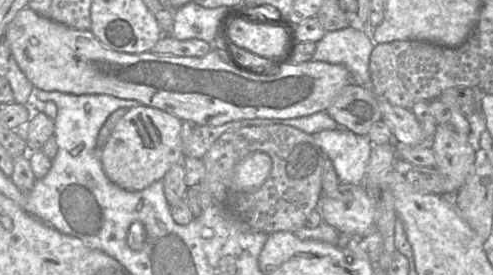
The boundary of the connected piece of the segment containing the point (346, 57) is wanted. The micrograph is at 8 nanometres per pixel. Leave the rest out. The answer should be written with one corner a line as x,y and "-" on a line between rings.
352,26
337,31
327,31
323,38
316,43
316,50
311,61
341,64
349,71
352,83
371,86
370,56
375,44
380,43
375,43
364,31

